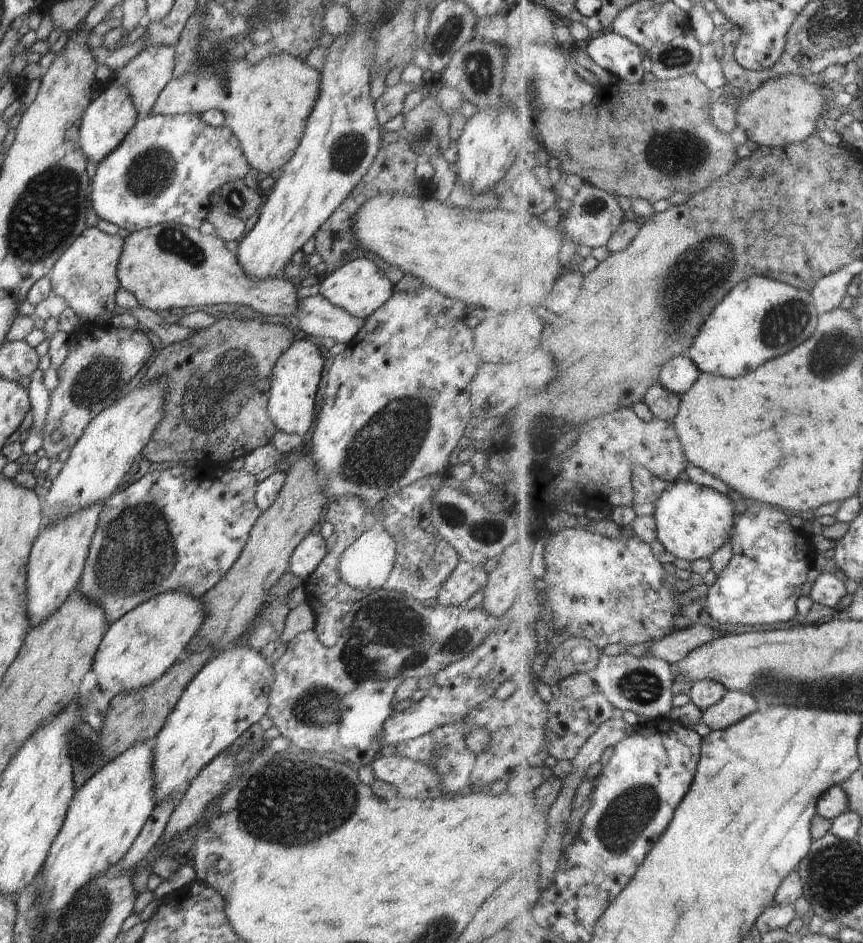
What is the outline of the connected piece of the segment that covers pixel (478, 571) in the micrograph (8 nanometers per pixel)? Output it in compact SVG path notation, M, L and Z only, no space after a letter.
M461 560L450 578L442 584L437 602L443 607L460 607L478 591L484 590L487 580L488 573L483 565Z

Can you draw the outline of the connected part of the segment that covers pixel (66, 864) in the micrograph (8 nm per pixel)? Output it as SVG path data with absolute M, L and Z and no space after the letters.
M138 742L132 748L126 750L89 778L77 789L72 802L70 802L62 828L54 838L51 850L40 870L40 876L44 878L44 890L40 896L38 910L46 910L48 914L58 912L70 904L74 894L84 888L88 882L98 878L100 874L108 872L112 866L119 863L123 856L130 850L132 843L142 830L148 817L155 807L154 782L152 782L152 760L154 760L153 747L147 742Z

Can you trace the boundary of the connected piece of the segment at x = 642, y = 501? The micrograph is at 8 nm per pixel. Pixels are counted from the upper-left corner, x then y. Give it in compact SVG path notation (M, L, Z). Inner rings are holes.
M642 465L635 466L632 483L636 490L634 510L638 512L638 516L655 516L658 500L666 494L672 483L656 476L648 467Z

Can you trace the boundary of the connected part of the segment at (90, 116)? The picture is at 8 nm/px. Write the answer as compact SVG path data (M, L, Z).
M116 80L110 83L98 98L86 107L81 118L79 144L82 152L84 152L84 156L92 164L102 162L110 152L114 152L122 144L122 140L128 136L128 132L132 130L138 118L138 112L134 108L132 100L130 100L128 88L118 84Z

